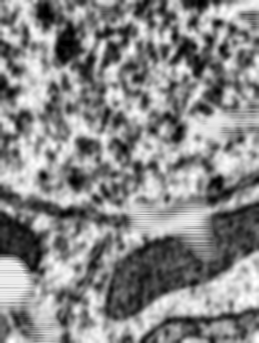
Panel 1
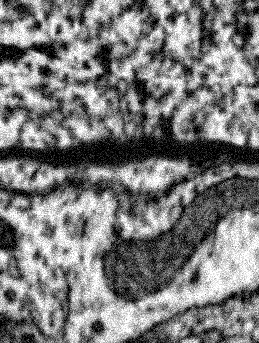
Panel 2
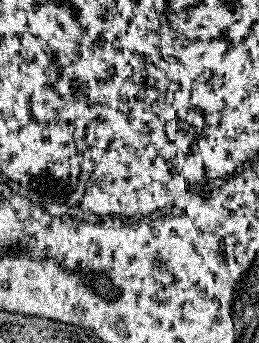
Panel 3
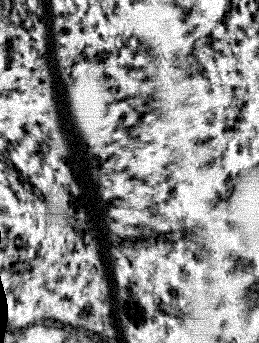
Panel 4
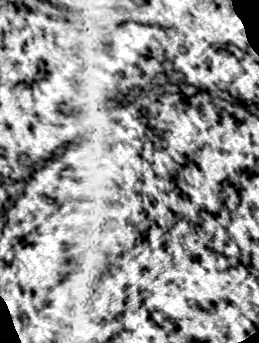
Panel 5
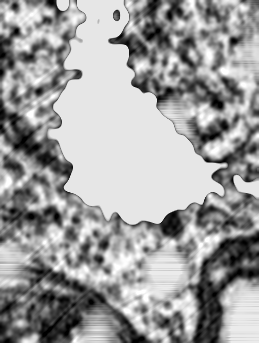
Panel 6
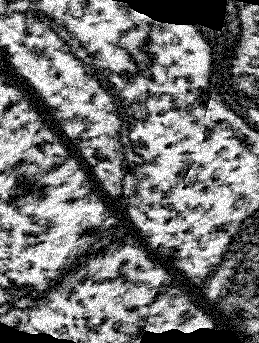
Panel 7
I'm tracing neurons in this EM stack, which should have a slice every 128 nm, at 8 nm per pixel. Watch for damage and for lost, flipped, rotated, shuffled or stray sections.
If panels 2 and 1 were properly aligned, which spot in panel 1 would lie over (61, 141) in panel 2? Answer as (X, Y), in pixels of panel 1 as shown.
(69, 105)

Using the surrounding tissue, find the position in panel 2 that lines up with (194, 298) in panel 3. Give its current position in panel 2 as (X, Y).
(49, 272)

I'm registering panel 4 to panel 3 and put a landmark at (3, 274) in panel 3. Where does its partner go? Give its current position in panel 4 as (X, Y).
(35, 305)

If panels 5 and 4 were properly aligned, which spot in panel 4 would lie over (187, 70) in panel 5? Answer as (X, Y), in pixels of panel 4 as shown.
(68, 228)

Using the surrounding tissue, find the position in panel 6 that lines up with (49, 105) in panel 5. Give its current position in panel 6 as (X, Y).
(173, 240)

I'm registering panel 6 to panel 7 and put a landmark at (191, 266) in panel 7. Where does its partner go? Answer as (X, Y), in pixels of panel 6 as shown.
(48, 248)

